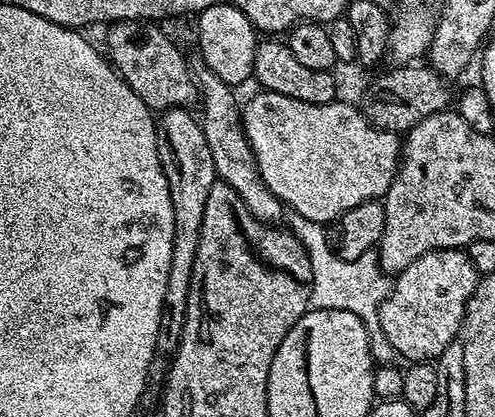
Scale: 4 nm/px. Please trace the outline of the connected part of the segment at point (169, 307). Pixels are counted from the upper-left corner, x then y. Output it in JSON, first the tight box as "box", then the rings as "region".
{"box":[156,106,219,356],"region":[[[177,106],[174,110],[164,111],[156,119],[156,123],[159,164],[163,164],[167,188],[171,188],[171,208],[175,208],[171,272],[167,272],[167,292],[163,292],[163,308],[157,337],[158,351],[169,356],[177,349],[185,323],[191,272],[199,248],[199,232],[203,228],[203,208],[207,208],[207,195],[211,192],[211,184],[215,184],[219,179],[215,172],[215,160],[211,160],[211,148],[207,148],[207,136],[203,136],[198,115],[192,109]]]}

